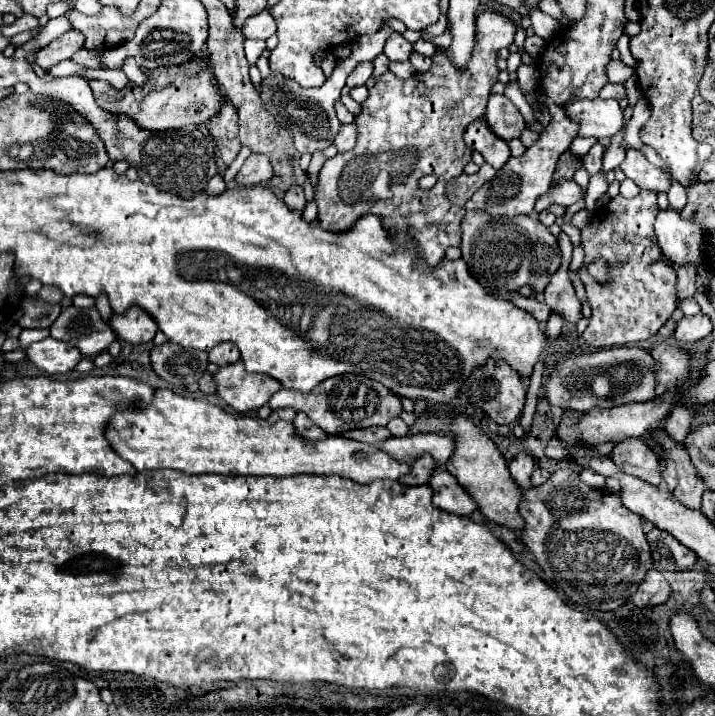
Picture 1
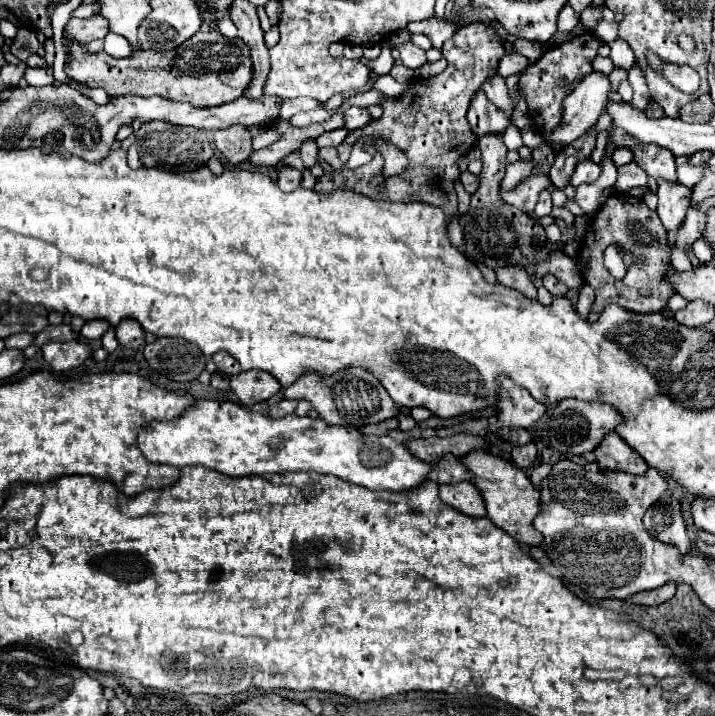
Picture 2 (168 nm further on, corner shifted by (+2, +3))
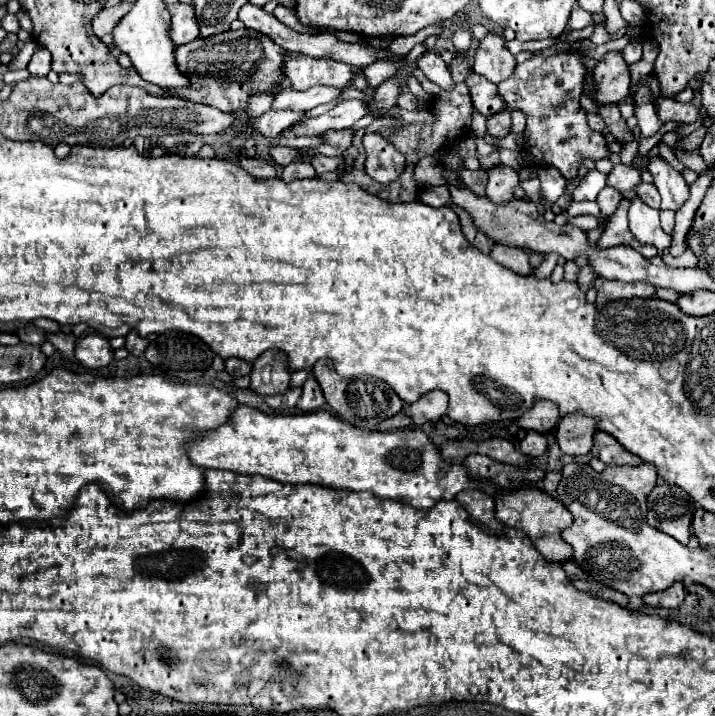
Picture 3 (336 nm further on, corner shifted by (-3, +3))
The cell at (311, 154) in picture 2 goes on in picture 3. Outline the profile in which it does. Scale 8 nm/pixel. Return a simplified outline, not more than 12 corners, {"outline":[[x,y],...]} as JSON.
{"outline":[[316,154],[312,158],[316,174],[332,172],[338,168],[338,158]]}

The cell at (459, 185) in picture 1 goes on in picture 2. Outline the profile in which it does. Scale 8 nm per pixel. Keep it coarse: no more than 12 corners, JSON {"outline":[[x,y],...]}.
{"outline":[[461,172],[461,182],[469,194],[479,188],[479,176]]}

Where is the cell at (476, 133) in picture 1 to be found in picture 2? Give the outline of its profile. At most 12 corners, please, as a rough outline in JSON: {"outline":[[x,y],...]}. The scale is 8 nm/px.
{"outline":[[473,96],[467,120],[477,136],[503,134],[507,114],[485,96]]}

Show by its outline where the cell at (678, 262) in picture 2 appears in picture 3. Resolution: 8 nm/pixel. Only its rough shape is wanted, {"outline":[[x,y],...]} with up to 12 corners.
{"outline":[[632,200],[628,226],[640,244],[662,252],[670,236],[660,226],[658,210]]}

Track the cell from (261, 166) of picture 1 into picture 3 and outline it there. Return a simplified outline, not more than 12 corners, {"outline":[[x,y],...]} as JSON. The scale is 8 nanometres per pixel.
{"outline":[[346,100],[322,116],[308,118],[270,138],[322,136],[350,128],[366,112],[364,102]]}

